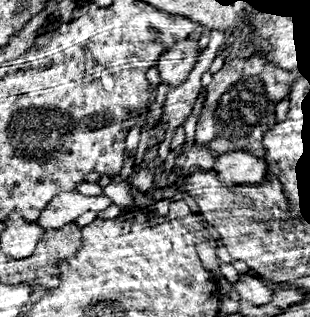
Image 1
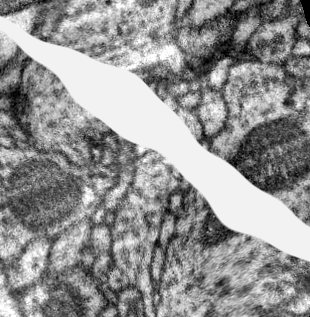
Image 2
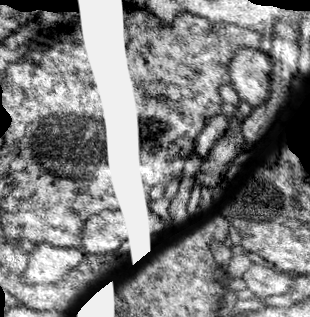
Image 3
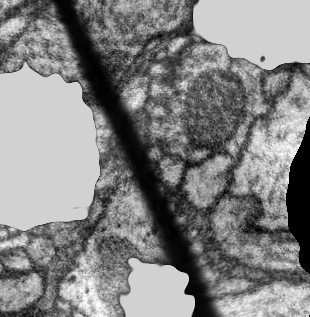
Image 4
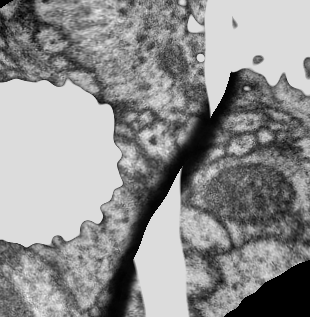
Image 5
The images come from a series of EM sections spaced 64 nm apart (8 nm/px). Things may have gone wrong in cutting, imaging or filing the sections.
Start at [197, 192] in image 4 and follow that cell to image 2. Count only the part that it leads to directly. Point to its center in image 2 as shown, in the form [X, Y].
[33, 261]

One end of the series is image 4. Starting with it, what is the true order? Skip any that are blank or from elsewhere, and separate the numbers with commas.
4, 5, 1, 3, 2

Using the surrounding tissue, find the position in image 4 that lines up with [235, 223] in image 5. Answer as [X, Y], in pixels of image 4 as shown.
[232, 140]

